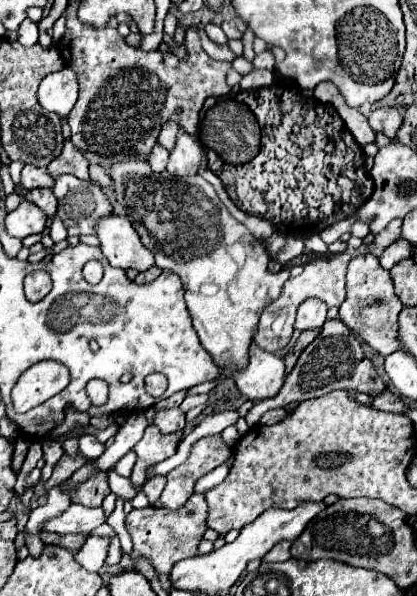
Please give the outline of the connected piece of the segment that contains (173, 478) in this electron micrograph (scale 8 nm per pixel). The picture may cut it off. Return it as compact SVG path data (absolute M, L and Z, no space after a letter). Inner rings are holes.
M220 434L200 438L190 452L190 458L166 475L166 485L160 496L162 507L169 510L180 508L194 493L198 478L230 460L232 450L226 446Z

